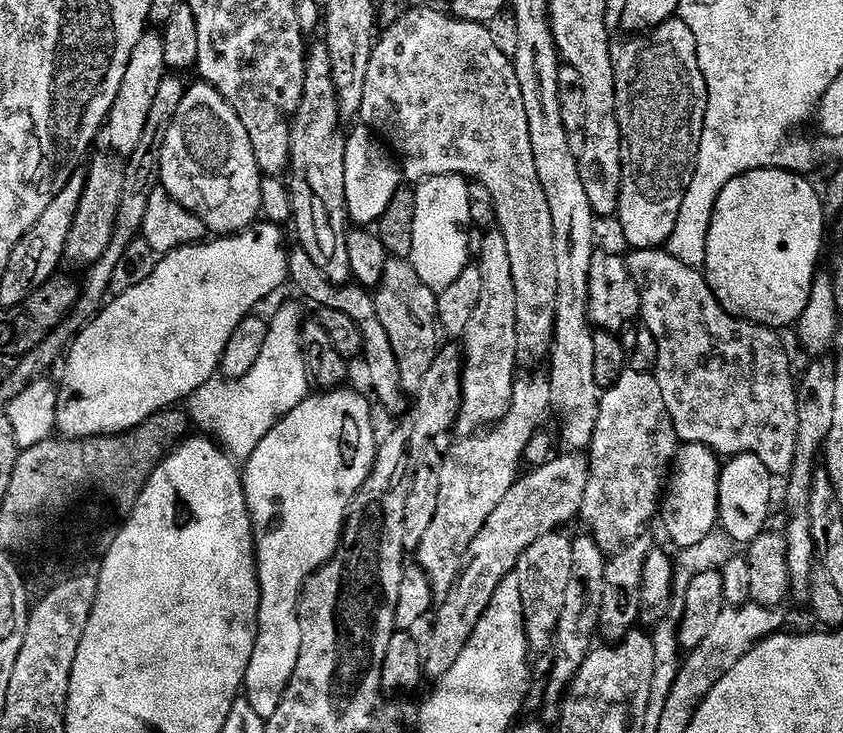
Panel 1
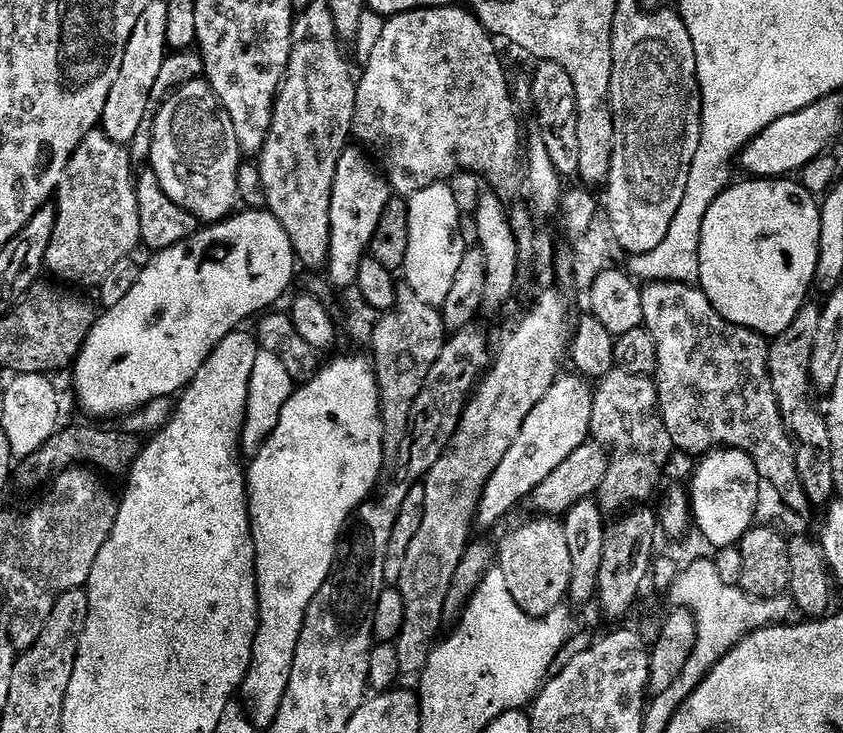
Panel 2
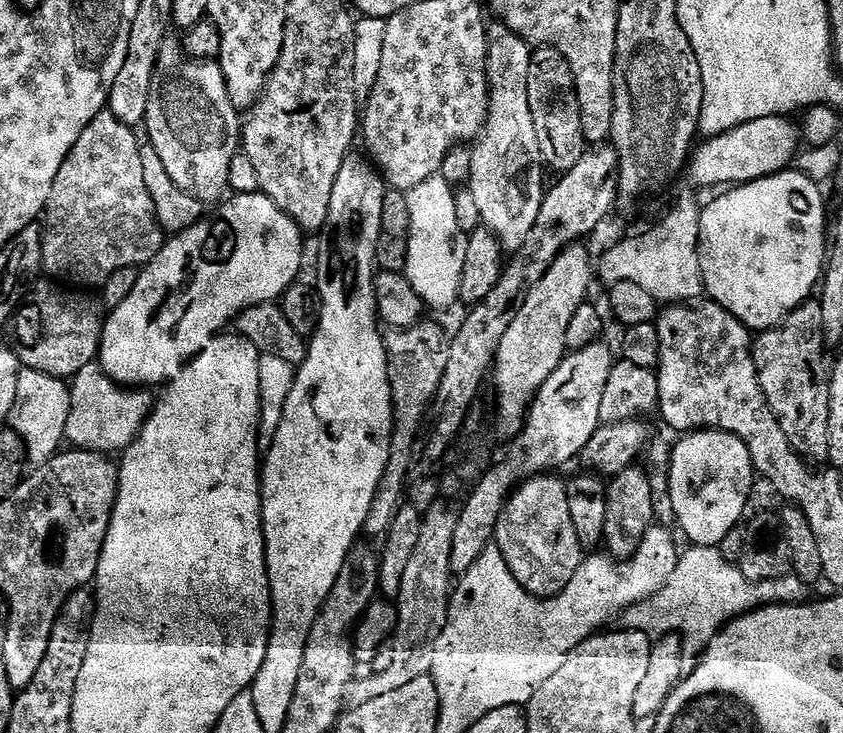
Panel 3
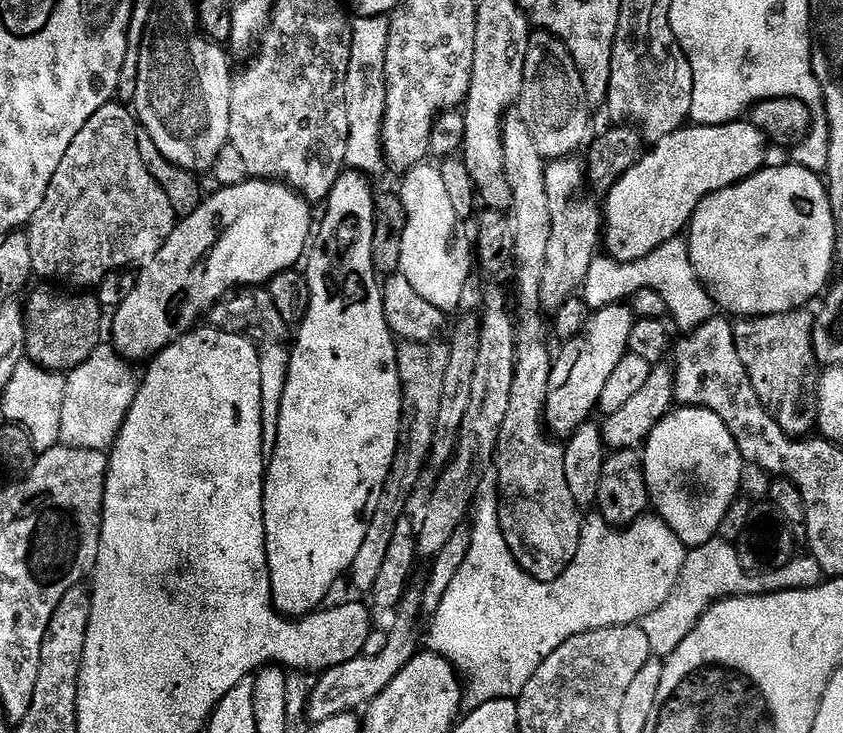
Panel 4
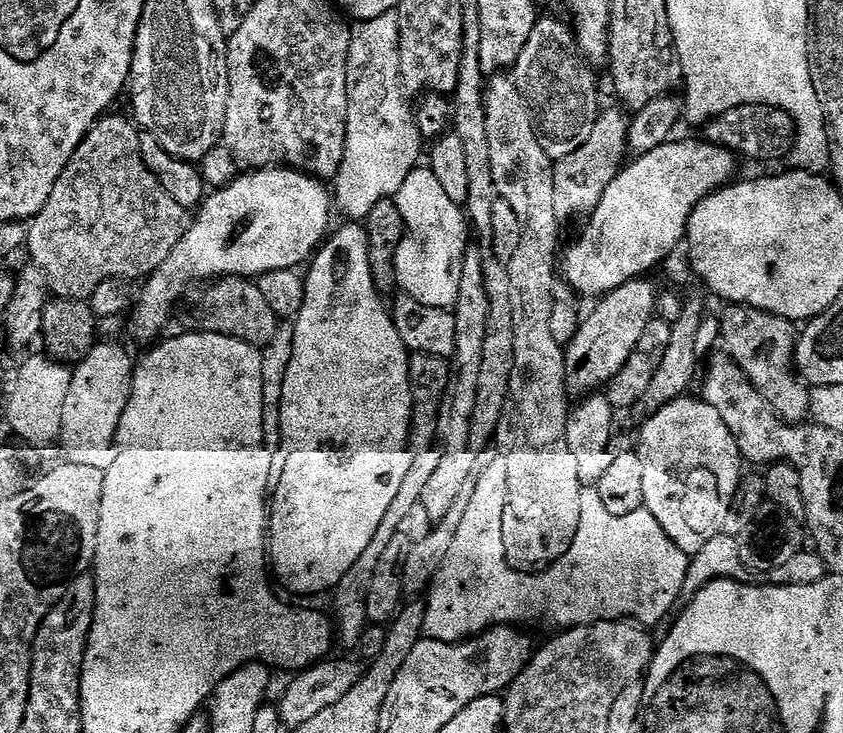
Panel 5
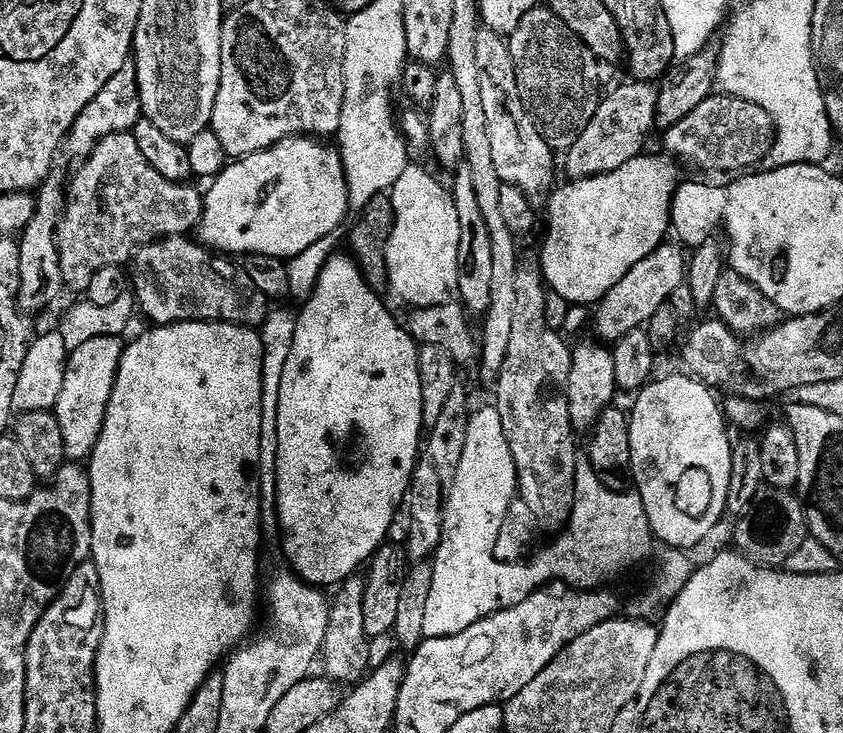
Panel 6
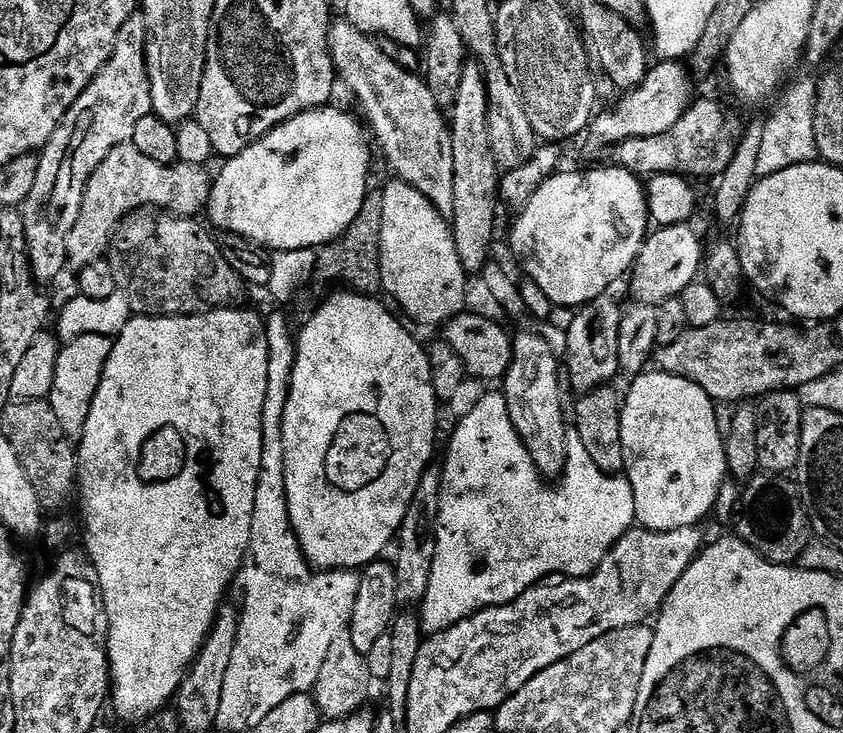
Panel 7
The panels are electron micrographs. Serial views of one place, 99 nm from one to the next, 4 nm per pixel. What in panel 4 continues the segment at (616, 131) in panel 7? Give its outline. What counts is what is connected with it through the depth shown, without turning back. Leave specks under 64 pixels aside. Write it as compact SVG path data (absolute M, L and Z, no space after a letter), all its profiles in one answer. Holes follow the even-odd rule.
M565 158L550 160L544 165L544 181L546 182L546 198L550 198L550 243L546 245L546 270L542 270L540 283L540 302L545 309L555 310L573 299L583 289L584 279L590 270L590 262L594 262L598 249L602 244L602 208L591 200L591 195L584 196L586 192L586 164L580 158Z

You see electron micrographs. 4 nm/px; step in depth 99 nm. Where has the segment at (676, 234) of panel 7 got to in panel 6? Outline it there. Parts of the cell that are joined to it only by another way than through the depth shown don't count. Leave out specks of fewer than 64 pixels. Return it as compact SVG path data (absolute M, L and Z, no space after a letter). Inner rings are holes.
M658 247L646 258L642 258L642 262L638 262L638 266L634 266L630 274L626 274L626 278L622 278L622 282L618 282L618 286L611 288L603 300L595 305L595 335L601 341L615 342L635 328L644 328L648 320L654 318L656 311L669 303L674 290L685 283L686 256L679 252L679 247L668 247Z

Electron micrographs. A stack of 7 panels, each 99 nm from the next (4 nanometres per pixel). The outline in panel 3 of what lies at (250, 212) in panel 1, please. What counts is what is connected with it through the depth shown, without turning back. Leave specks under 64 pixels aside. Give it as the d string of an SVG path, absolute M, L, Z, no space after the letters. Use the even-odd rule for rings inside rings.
M165 38L158 50L150 82L150 102L146 106L143 127L148 128L147 139L154 150L158 150L166 174L174 178L182 190L205 202L219 201L225 195L223 192L229 191L230 164L242 148L242 116L230 102L224 75L215 59L193 58L184 51L179 39Z

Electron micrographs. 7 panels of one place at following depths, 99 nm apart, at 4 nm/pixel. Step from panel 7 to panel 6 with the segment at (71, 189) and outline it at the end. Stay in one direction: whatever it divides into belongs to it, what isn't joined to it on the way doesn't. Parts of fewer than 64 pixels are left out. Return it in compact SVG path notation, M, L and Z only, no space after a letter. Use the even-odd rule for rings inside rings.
M129 62L122 66L122 70L118 70L118 74L114 74L114 78L110 78L110 82L106 82L106 86L102 86L94 102L90 102L90 106L86 106L86 110L78 114L74 126L64 139L63 155L58 160L59 166L53 167L47 180L38 189L34 218L30 218L30 222L18 236L20 289L16 300L20 304L20 311L37 314L36 312L42 311L43 308L50 307L59 298L60 292L65 291L56 245L56 228L64 216L66 203L66 176L64 180L64 172L60 167L71 169L77 163L76 156L87 158L96 149L96 143L99 140L106 138L111 132L131 132L140 119L142 119L142 113L140 91L136 81L136 65Z

